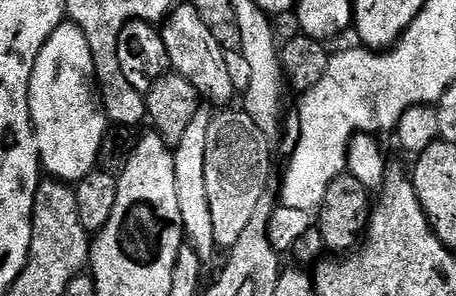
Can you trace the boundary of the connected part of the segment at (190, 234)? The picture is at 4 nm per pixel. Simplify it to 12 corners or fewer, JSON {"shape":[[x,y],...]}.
{"shape":[[199,110],[173,152],[187,244],[218,251],[207,202],[207,130]]}

